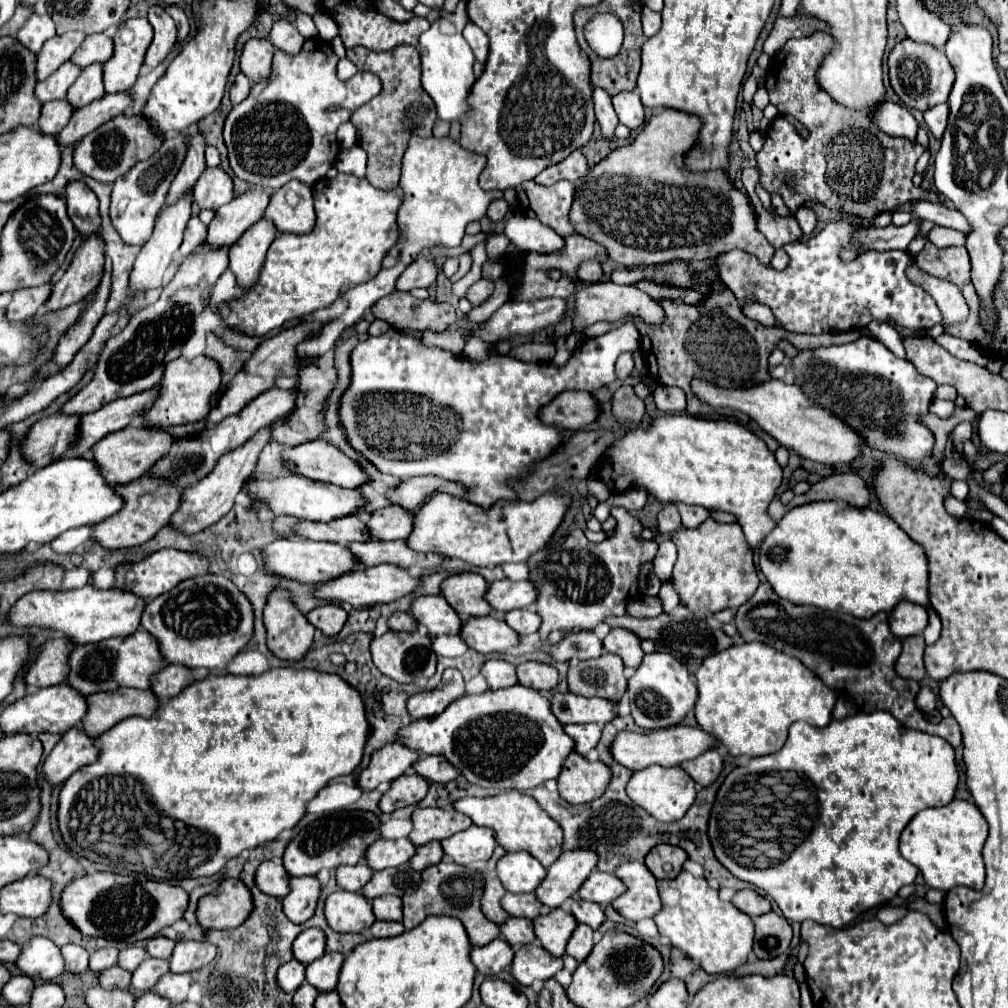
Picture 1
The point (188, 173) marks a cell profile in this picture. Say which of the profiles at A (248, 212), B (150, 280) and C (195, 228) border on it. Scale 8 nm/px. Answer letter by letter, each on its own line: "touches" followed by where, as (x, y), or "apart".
A: apart
B: touches (178, 198)
C: apart

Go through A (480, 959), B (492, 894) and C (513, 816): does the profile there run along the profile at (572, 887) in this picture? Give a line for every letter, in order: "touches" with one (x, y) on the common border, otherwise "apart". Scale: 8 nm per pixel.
A: apart
B: apart
C: touches (555, 860)

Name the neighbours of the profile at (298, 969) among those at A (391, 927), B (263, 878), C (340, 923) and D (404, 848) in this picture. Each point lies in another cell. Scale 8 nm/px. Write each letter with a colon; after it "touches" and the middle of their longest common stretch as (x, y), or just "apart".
A: apart
B: apart
C: apart
D: apart

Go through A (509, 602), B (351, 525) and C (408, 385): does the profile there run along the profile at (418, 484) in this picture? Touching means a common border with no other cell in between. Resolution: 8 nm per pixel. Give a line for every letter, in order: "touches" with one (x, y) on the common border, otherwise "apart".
A: apart
B: apart
C: touches (443, 477)

